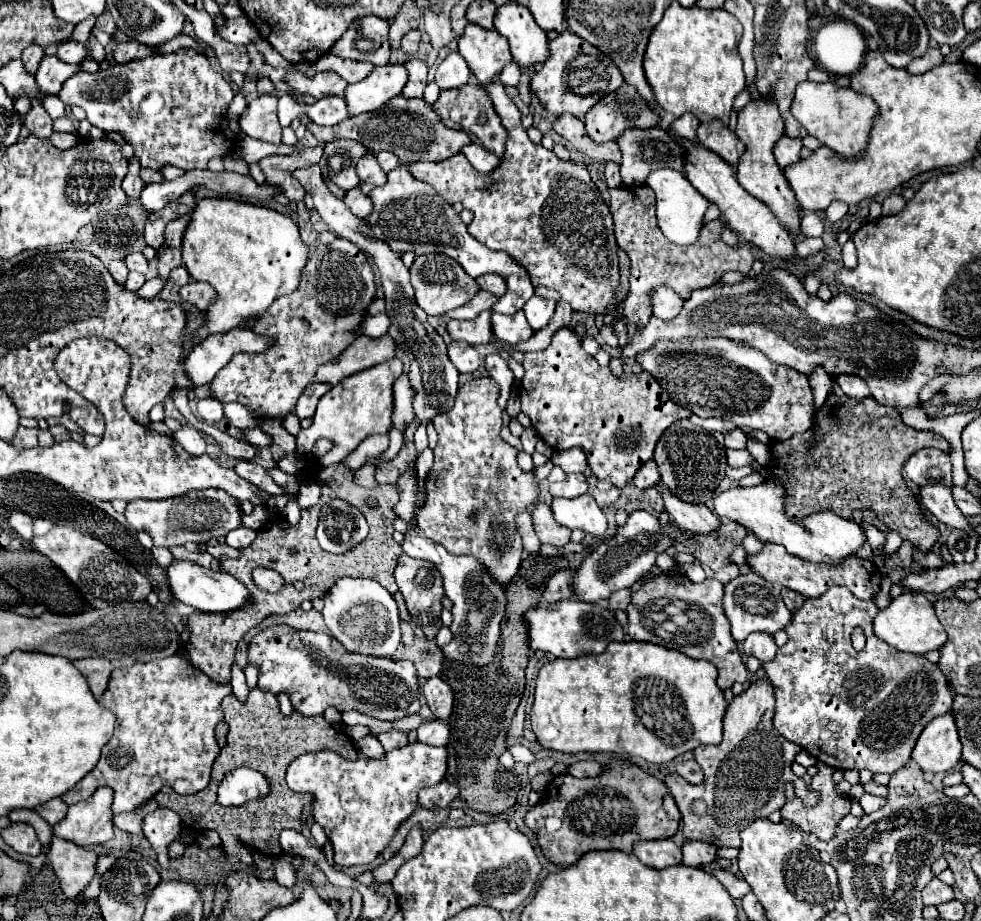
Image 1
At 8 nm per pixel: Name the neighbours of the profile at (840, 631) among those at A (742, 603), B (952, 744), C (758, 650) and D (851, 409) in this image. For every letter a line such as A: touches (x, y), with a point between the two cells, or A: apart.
A: touches (790, 620)
B: touches (923, 729)
C: touches (773, 659)
D: apart

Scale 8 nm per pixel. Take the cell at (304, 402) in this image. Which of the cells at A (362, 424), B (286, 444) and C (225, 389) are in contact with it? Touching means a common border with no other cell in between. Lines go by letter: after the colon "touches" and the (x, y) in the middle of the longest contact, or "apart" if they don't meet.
A: touches (319, 401)
B: apart
C: touches (299, 396)

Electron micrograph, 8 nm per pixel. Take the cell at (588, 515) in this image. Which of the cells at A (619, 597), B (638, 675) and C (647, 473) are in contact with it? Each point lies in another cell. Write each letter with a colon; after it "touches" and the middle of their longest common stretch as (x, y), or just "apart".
A: apart
B: apart
C: apart

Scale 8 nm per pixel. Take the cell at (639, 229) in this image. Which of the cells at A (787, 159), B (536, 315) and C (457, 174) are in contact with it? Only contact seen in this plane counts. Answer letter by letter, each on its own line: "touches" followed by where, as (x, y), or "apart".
A: apart
B: apart
C: touches (614, 225)

